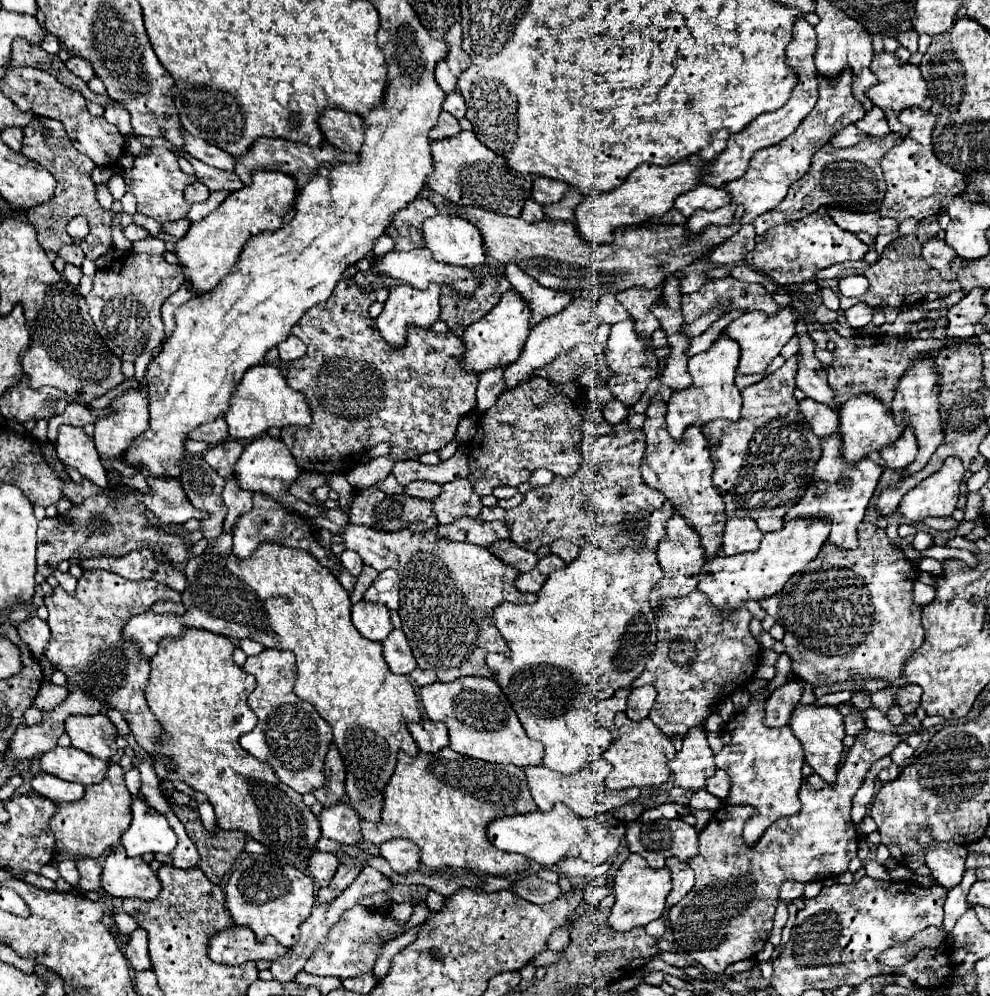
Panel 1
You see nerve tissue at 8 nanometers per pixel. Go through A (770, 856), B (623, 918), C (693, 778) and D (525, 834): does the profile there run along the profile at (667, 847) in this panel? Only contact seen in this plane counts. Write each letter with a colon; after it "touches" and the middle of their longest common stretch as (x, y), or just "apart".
A: touches (697, 848)
B: touches (647, 861)
C: apart
D: touches (624, 832)

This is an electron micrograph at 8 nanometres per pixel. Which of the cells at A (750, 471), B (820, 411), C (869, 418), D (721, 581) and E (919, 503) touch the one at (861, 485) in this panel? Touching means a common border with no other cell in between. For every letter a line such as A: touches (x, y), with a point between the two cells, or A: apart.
A: touches (809, 483)
B: touches (832, 432)
C: touches (841, 451)
D: touches (814, 517)
E: apart

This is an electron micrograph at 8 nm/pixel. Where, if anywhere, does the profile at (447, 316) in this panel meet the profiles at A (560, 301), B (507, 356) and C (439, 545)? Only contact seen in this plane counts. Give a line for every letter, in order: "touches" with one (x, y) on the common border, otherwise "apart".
A: touches (508, 281)
B: touches (484, 316)
C: apart

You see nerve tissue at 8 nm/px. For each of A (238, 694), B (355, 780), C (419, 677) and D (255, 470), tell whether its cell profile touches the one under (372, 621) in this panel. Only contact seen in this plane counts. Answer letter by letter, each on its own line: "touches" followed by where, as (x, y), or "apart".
A: apart
B: touches (358, 630)
C: apart
D: apart

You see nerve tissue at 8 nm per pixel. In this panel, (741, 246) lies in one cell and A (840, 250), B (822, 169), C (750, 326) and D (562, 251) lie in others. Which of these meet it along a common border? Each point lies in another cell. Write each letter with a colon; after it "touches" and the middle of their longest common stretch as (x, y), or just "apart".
A: touches (750, 250)
B: touches (753, 230)
C: apart
D: touches (727, 239)

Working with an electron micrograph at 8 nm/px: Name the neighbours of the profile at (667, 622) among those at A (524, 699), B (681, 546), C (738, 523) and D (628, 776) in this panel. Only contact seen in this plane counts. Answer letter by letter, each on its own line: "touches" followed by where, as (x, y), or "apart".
A: touches (652, 650)
B: touches (673, 597)
C: apart
D: touches (659, 727)

